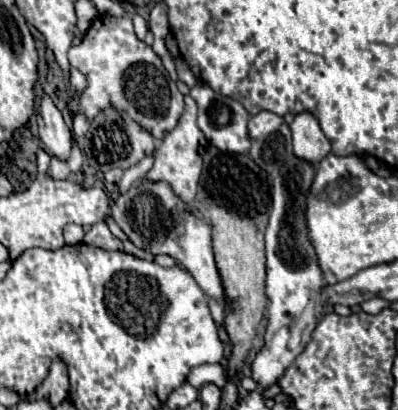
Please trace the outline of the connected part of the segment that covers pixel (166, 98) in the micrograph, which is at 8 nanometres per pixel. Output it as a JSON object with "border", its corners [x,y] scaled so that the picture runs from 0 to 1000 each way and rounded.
{"border":[[[244,39],[209,102],[173,122],[173,151],[219,190],[219,210],[198,244],[204,268],[224,288],[269,259],[289,259],[314,268],[339,298],[349,298],[399,341],[445,307],[465,263],[460,229],[445,220],[379,112],[339,88],[324,39]]]}

